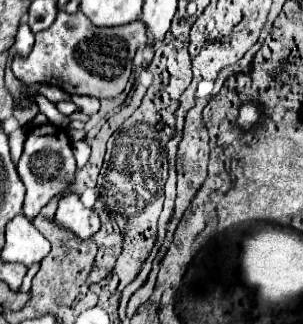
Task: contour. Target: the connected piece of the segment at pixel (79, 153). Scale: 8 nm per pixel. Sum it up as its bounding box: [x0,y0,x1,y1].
[72,138,90,169]

